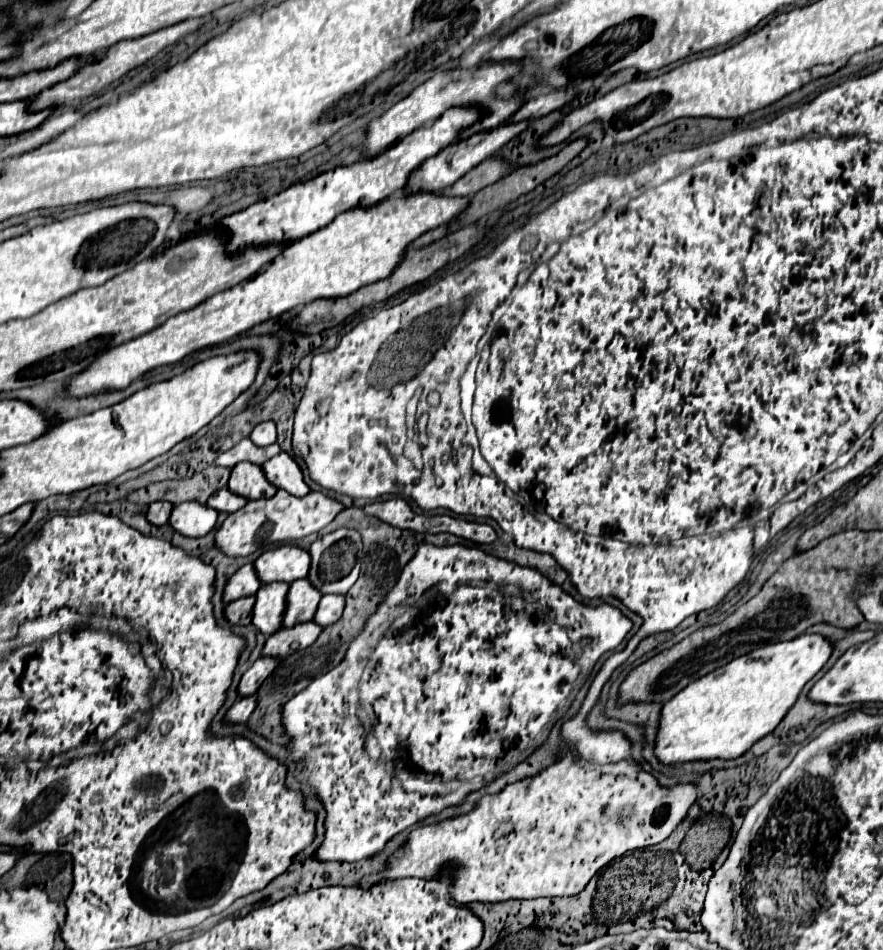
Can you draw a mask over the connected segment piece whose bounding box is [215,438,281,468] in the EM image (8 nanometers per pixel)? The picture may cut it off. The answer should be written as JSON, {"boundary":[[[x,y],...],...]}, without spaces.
{"boundary":[[[243,438],[239,444],[235,444],[231,450],[227,450],[227,452],[223,452],[217,460],[215,460],[215,464],[217,466],[225,466],[225,468],[233,468],[235,464],[239,464],[239,462],[243,462],[243,460],[247,460],[247,462],[253,462],[253,464],[265,464],[267,460],[271,460],[273,456],[277,456],[281,452],[281,448],[279,448],[279,444],[271,444],[271,446],[263,446],[263,448],[259,448],[259,446],[255,446],[249,438]]]}

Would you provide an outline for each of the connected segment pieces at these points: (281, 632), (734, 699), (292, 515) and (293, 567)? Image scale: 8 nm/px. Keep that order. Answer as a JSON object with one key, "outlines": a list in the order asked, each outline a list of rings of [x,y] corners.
{"outlines":[[[[303,622],[303,624],[295,624],[291,628],[279,628],[275,634],[271,634],[267,638],[263,656],[285,658],[297,650],[303,650],[319,638],[321,630],[323,628],[315,622]]],[[[803,634],[795,640],[789,640],[789,642],[777,642],[777,644],[769,644],[769,646],[763,646],[763,648],[757,648],[745,656],[739,656],[735,660],[731,660],[729,664],[725,664],[723,668],[717,668],[715,672],[709,672],[707,676],[691,682],[687,688],[679,690],[671,700],[667,700],[661,708],[661,718],[659,718],[659,730],[657,730],[657,738],[655,738],[655,756],[661,764],[665,766],[675,766],[675,764],[683,764],[683,762],[695,762],[695,760],[715,760],[715,758],[723,758],[723,760],[733,760],[733,758],[739,758],[741,754],[745,754],[757,740],[761,740],[763,736],[767,736],[769,732],[773,732],[777,728],[777,724],[783,720],[783,716],[787,714],[787,710],[795,704],[799,692],[803,690],[803,686],[825,666],[825,662],[829,660],[831,656],[831,642],[825,640],[823,636],[819,634]]],[[[277,490],[273,498],[249,500],[241,510],[229,514],[215,536],[215,544],[223,552],[227,552],[227,556],[247,556],[273,542],[315,534],[321,528],[325,528],[343,508],[345,506],[339,500],[329,498],[323,492],[309,492],[307,496],[297,498],[297,496],[291,496],[289,492]]],[[[279,546],[263,552],[255,560],[255,570],[263,584],[295,582],[307,576],[309,566],[311,566],[309,552],[299,546]]]]}

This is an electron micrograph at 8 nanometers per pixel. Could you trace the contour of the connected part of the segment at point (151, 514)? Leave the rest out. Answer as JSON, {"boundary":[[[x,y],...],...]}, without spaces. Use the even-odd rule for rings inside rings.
{"boundary":[[[153,502],[147,510],[147,520],[155,526],[163,526],[163,524],[167,524],[171,510],[173,510],[171,502]]]}

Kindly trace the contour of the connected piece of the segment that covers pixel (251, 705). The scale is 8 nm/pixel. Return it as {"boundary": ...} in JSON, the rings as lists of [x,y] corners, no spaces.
{"boundary":[[[257,694],[245,696],[245,698],[241,698],[239,702],[235,702],[235,704],[229,708],[227,720],[229,720],[229,722],[247,722],[255,708],[257,708]]]}

